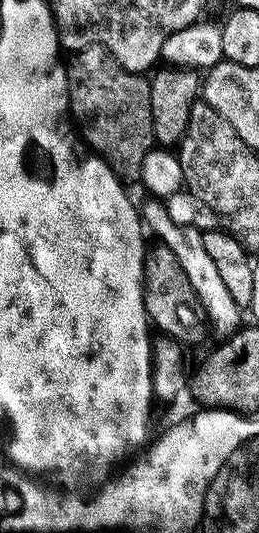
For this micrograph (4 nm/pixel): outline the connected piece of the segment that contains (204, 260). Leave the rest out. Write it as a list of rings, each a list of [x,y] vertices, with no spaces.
[[[149,200],[150,202],[141,203],[140,217],[144,223],[145,229],[155,234],[157,241],[163,246],[167,246],[172,252],[172,256],[176,256],[176,260],[180,260],[180,268],[184,268],[184,276],[188,276],[188,284],[192,284],[192,288],[196,292],[198,301],[202,304],[207,317],[211,323],[214,322],[224,336],[229,336],[239,329],[240,323],[243,321],[243,311],[236,304],[236,300],[232,300],[232,296],[228,292],[228,287],[224,285],[220,276],[220,272],[216,269],[216,263],[210,259],[207,250],[204,248],[204,240],[202,239],[203,231],[196,227],[181,227],[176,224],[168,214],[168,208],[165,201]]]

